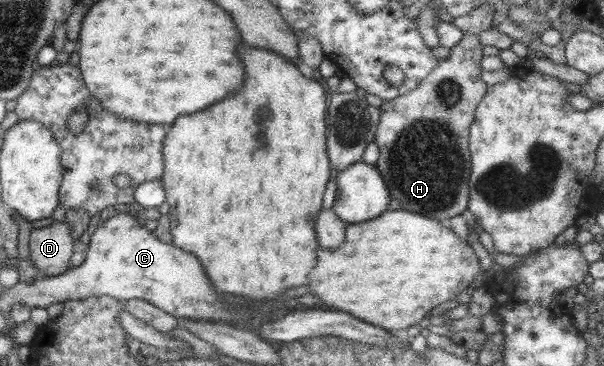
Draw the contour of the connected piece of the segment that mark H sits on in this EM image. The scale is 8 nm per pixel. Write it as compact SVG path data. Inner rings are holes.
M463 33L459 42L451 48L448 57L438 59L435 68L426 78L423 78L423 81L406 94L383 101L378 108L379 120L373 141L378 148L378 158L377 164L373 165L381 172L380 175L389 190L389 196L399 202L401 210L446 223L451 217L461 215L467 207L468 129L487 86L480 78L480 62L483 57L481 48L477 35Z

